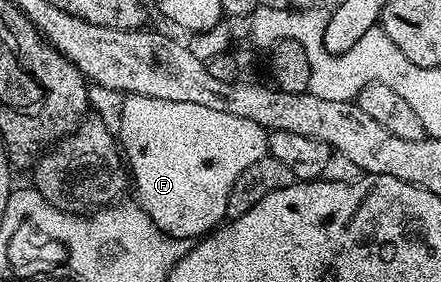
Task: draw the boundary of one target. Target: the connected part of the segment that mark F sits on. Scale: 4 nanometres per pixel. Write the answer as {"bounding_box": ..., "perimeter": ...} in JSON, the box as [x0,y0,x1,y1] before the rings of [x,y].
{"bounding_box":[116,94,267,240],"perimeter":[[[131,94],[123,97],[122,115],[116,125],[116,137],[132,179],[132,190],[138,193],[137,205],[169,238],[197,240],[210,233],[226,218],[228,192],[236,184],[236,176],[267,157],[267,131],[252,120],[204,108],[204,104],[184,104],[184,100],[158,100],[152,96]]]}

